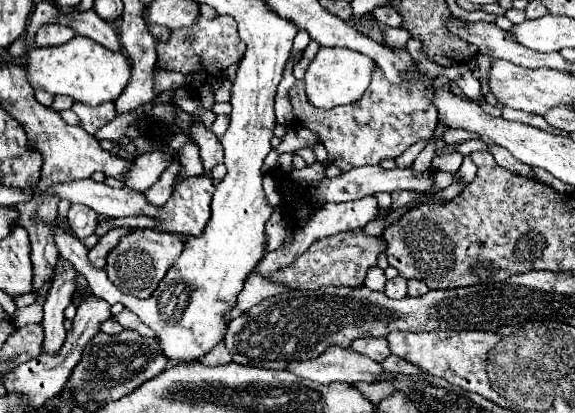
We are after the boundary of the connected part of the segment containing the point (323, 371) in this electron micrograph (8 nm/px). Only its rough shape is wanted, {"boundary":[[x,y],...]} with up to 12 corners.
{"boundary":[[331,346],[287,370],[319,384],[387,382],[393,374],[351,348]]}

